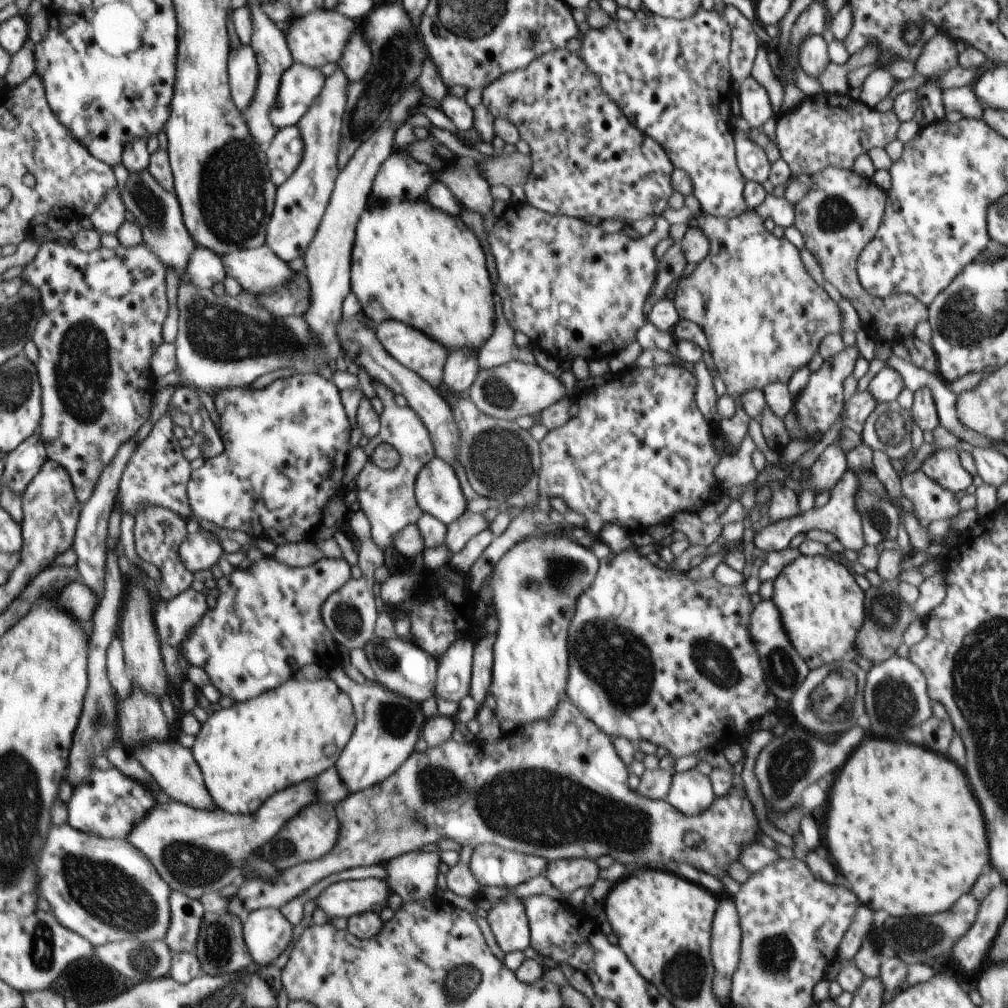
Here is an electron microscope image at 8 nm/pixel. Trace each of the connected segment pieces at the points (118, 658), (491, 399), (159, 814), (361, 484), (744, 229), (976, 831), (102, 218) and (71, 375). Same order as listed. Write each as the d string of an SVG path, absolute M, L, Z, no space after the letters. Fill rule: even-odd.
M118 635L115 636L107 649L106 663L110 685L114 686L113 690L118 698L122 696L120 699L125 699L133 688L133 683L125 666L123 649Z
M518 360L492 369L480 369L468 391L471 402L483 414L506 421L514 421L519 416L538 415L567 396L558 378L536 364L524 364Z
M310 780L275 793L256 813L248 816L228 814L220 808L196 810L177 801L158 803L129 835L128 841L149 859L173 891L199 900L204 894L235 884L234 880L244 874L242 864L246 858L274 839L286 820L292 820L316 800Z
M372 378L371 383L376 391L376 397L383 405L383 412L379 416L381 428L378 435L370 439L370 442L363 448L369 459L353 482L353 489L358 497L360 511L364 513L372 527L374 543L380 549L393 548L392 540L398 535L398 532L410 524L417 524L424 514L415 500L415 481L420 470L435 457L435 453L428 430L414 410L398 406L394 400L395 393L384 383ZM382 443L390 444L400 455L400 464L393 470L381 470L370 461L370 456L375 448Z
M748 208L739 216L714 217L698 213L689 221L688 228L698 228L709 241L709 254L676 288L673 304L680 319L694 322L702 328L718 375L726 385L726 393L737 403L732 418L724 419L716 427L732 453L738 451L747 436L750 418L741 408L741 395L754 388L763 390L768 384L779 381L788 384L798 368L808 366L818 352L826 335L842 333L839 307L826 290L818 286L806 271L800 252L786 238L776 238L764 226L764 220Z
M866 738L846 760L846 764L842 766L842 770L838 772L832 788L830 788L830 796L828 796L828 816L826 816L826 830L824 830L824 838L826 838L826 846L828 853L826 856L832 861L836 860L834 866L837 872L842 872L842 876L850 882L852 892L860 898L862 905L866 904L870 910L886 910L890 916L906 916L906 914L936 914L936 912L948 911L962 894L970 892L972 884L976 882L976 878L980 876L982 868L988 864L988 840L986 840L986 828L984 828L984 820L982 820L982 812L980 806L966 782L964 772L950 762L946 756L936 754L932 750L926 750L922 746L916 744L908 744L904 742L904 752L902 752L902 744L886 740L886 738Z
M116 188L109 191L104 202L98 206L89 220L96 231L116 235L116 232L125 222L126 210L121 200L121 194Z
M52 240L44 243L32 262L24 267L21 277L22 281L28 281L41 293L42 311L36 329L33 333L33 341L38 349L38 362L35 363L38 378L41 384L41 408L44 416L41 418L39 434L47 453L47 458L60 464L68 471L72 478L73 486L76 488L76 496L82 506L93 497L94 490L100 482L102 472L107 465L113 462L118 450L126 441L132 440L132 436L138 432L138 428L150 418L152 407L152 380L150 374L150 358L162 344L162 328L168 316L168 300L166 295L165 273L168 268L161 259L150 251L144 240L141 244L117 248L100 249L85 252L74 248L72 244L60 246Z

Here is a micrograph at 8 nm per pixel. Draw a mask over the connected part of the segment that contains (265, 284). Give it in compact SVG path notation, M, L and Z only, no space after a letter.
M266 246L256 250L222 253L219 256L224 262L226 277L238 281L244 291L254 290L254 295L282 287L288 278L294 276L286 262Z

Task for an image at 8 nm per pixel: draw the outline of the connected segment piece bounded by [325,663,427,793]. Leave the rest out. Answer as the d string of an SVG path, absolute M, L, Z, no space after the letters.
M326 663L325 666L327 667L327 677L338 686L339 690L348 694L353 705L355 728L350 741L336 760L335 770L345 788L350 793L358 793L380 785L402 767L402 764L413 754L414 746L418 737L421 736L423 725L427 719L421 710L421 706L408 698L393 694L377 682L374 684L357 684L339 666L329 666Z

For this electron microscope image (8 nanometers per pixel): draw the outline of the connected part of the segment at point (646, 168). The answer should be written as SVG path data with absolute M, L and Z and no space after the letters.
M557 49L536 58L533 62L530 62L527 68L517 69L500 76L494 83L484 88L482 103L491 112L495 120L502 118L508 120L508 123L511 123L513 126L516 126L519 138L530 145L530 156L533 166L527 182L524 184L524 191L526 192L526 202L536 209L544 208L544 202L546 202L546 188L538 190L538 178L542 178L544 170L546 170L544 186L550 188L550 198L556 198L556 202L548 202L548 204L550 204L550 208L554 208L556 212L560 212L560 215L576 216L578 219L586 218L586 216L596 216L600 221L618 219L624 220L625 223L631 226L634 222L644 220L647 217L661 217L667 210L668 200L673 194L671 175L675 169L672 162L667 158L666 152L652 138L649 138L630 124L626 116L620 111L620 108L602 91L597 77L594 77L594 74L588 71L586 64L579 56L579 52L568 49Z

